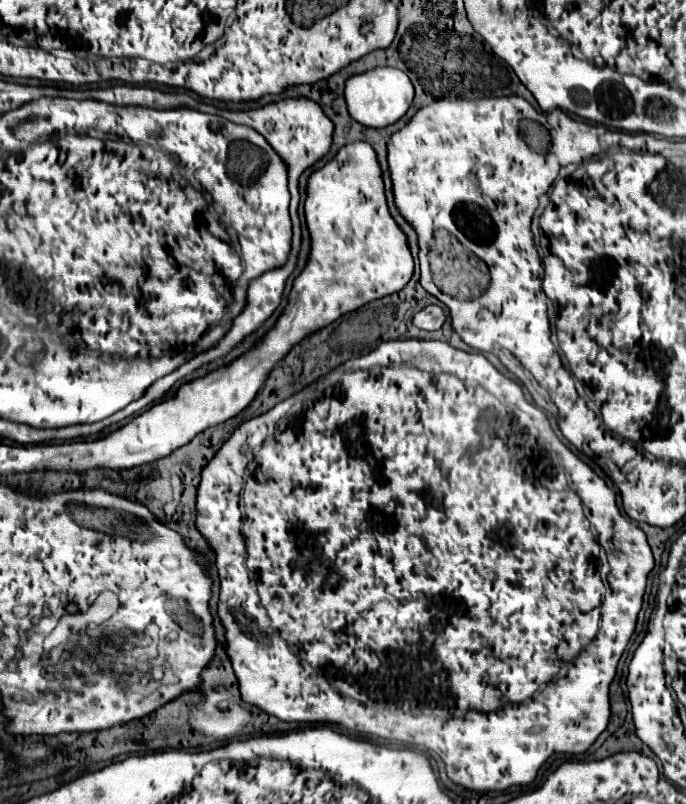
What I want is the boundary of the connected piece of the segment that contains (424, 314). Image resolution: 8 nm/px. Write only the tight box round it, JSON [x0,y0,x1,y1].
[414,305,446,331]

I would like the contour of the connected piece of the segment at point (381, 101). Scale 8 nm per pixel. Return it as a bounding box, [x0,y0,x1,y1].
[344,67,414,129]

